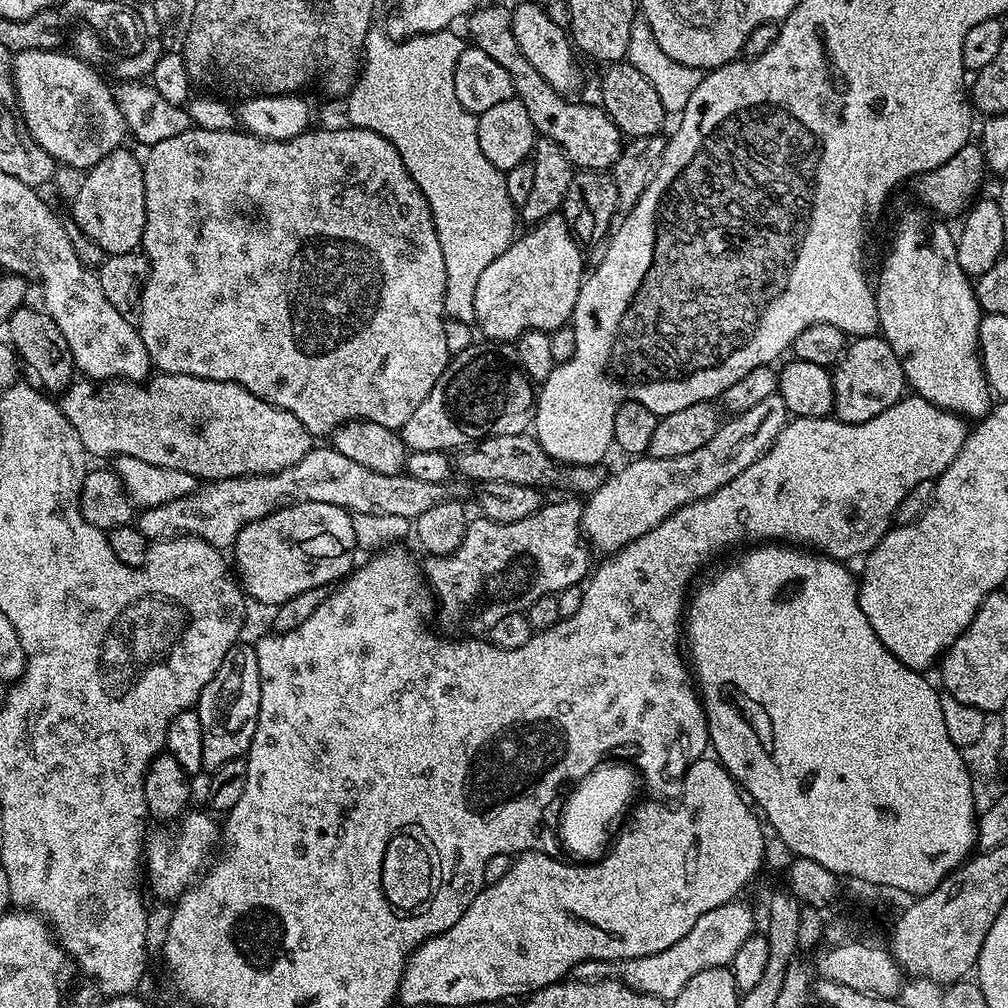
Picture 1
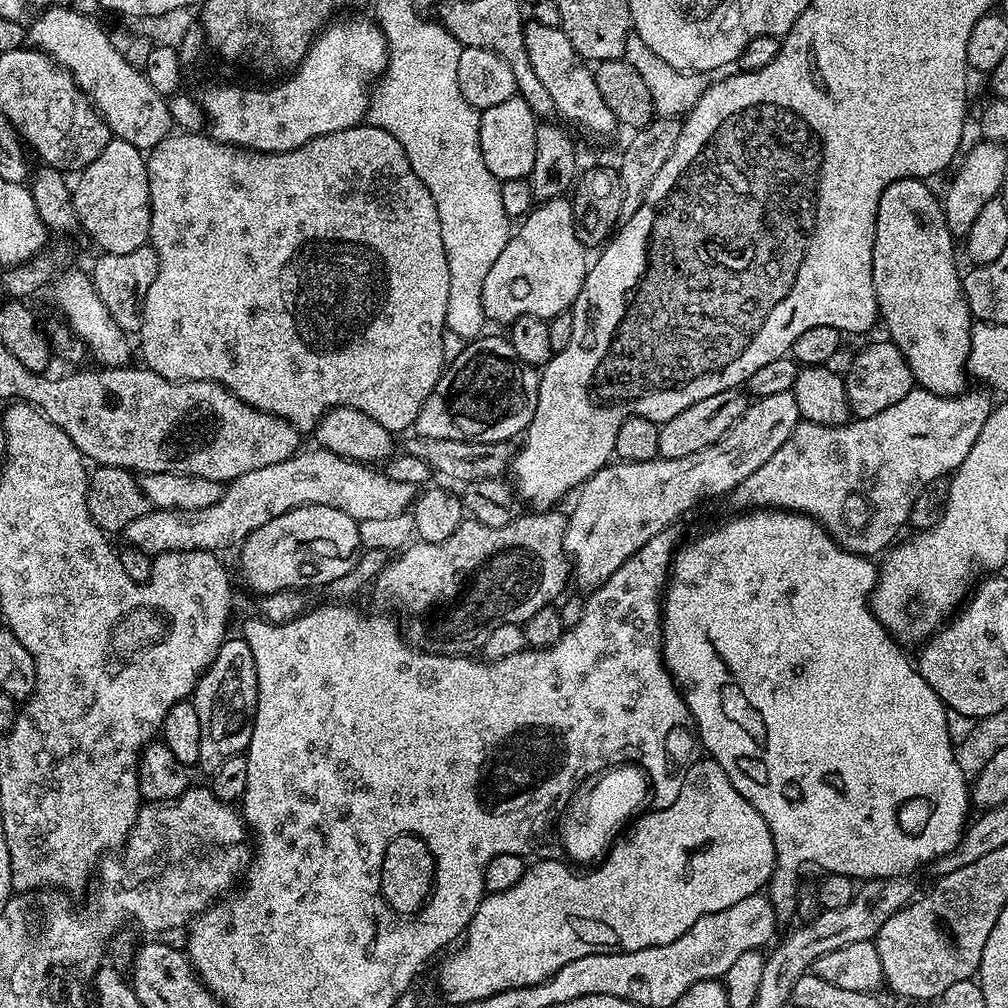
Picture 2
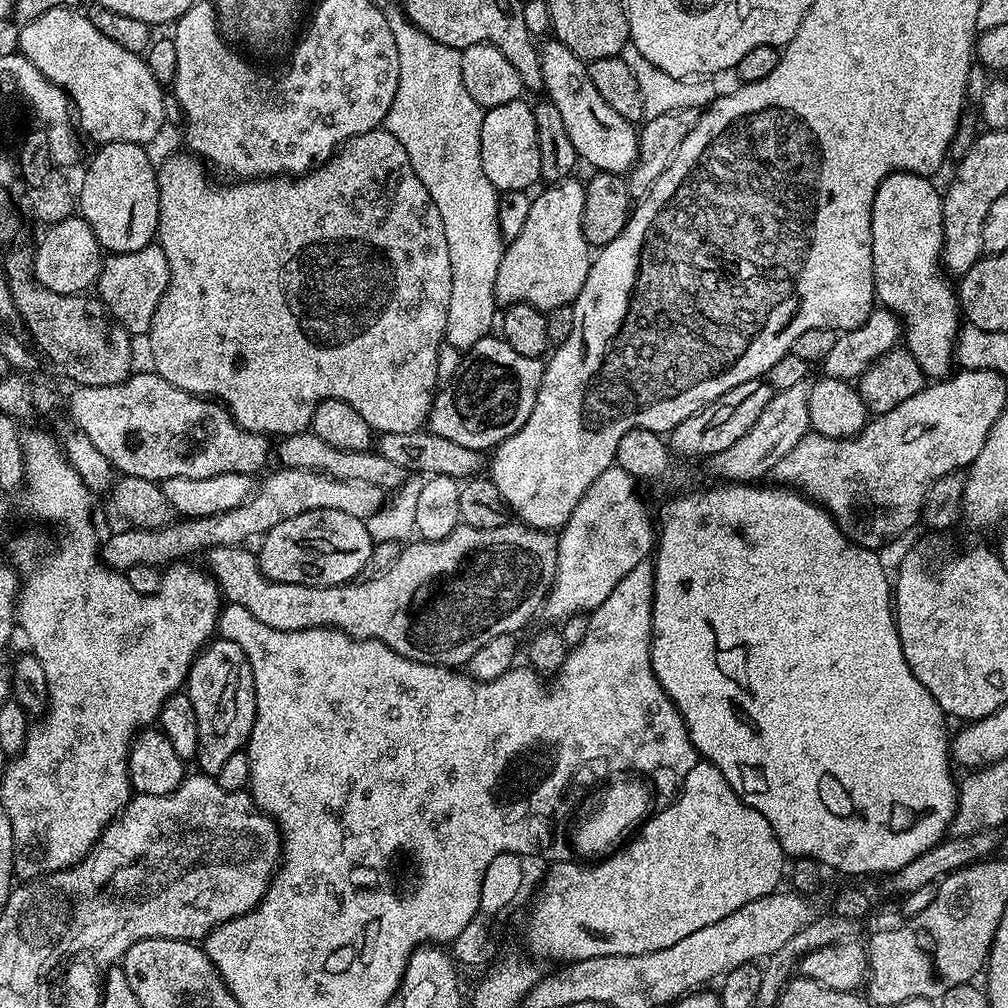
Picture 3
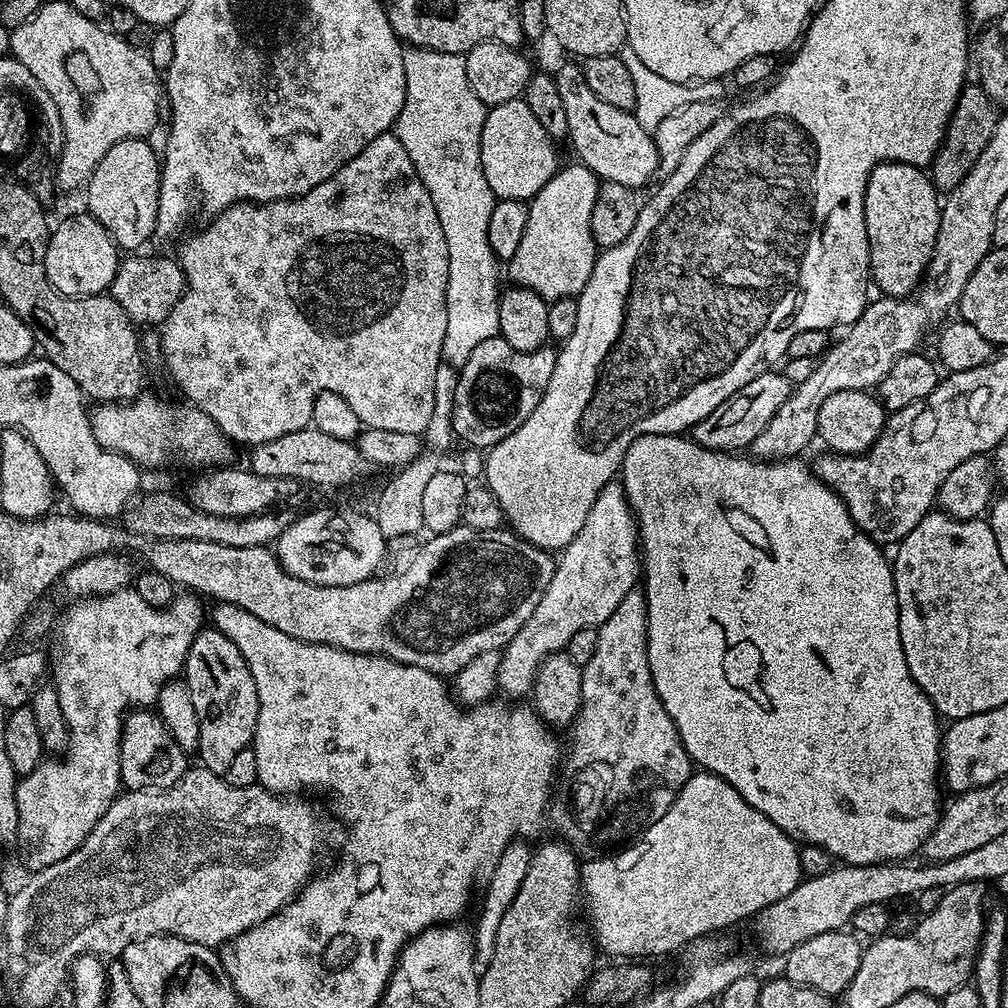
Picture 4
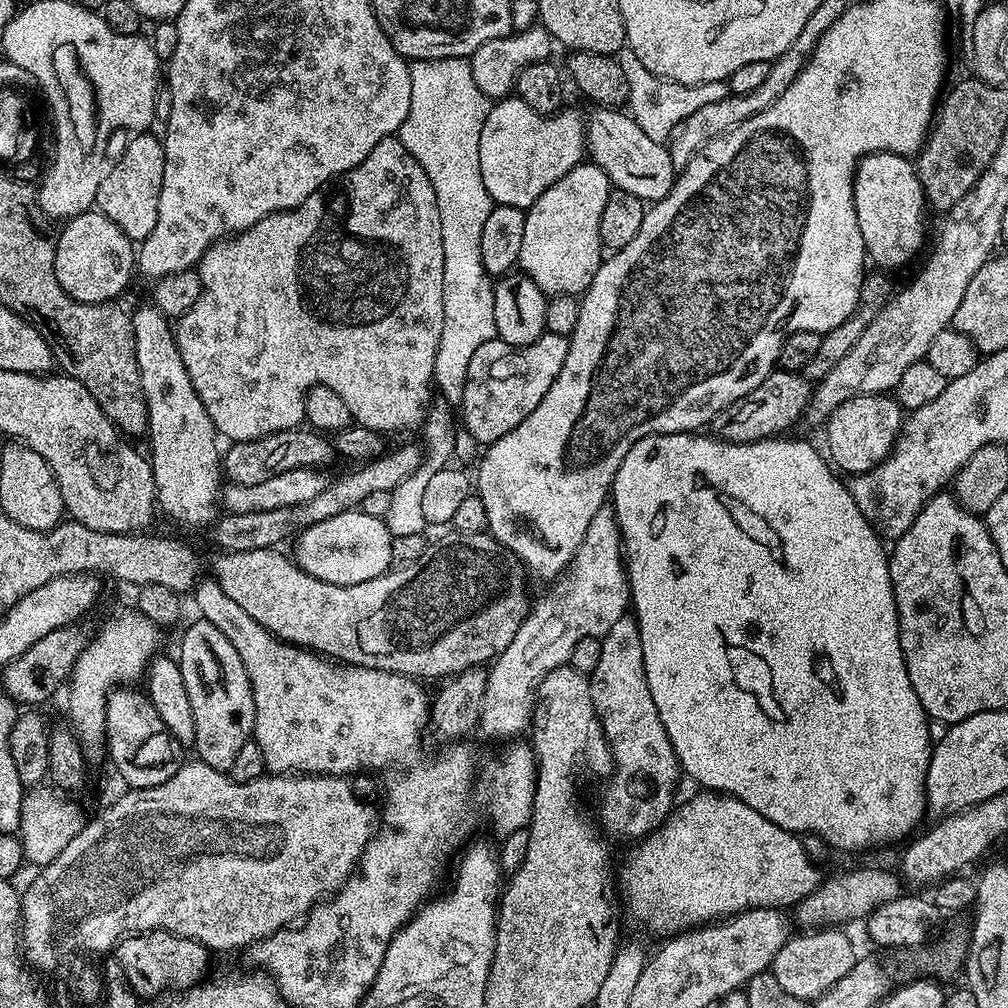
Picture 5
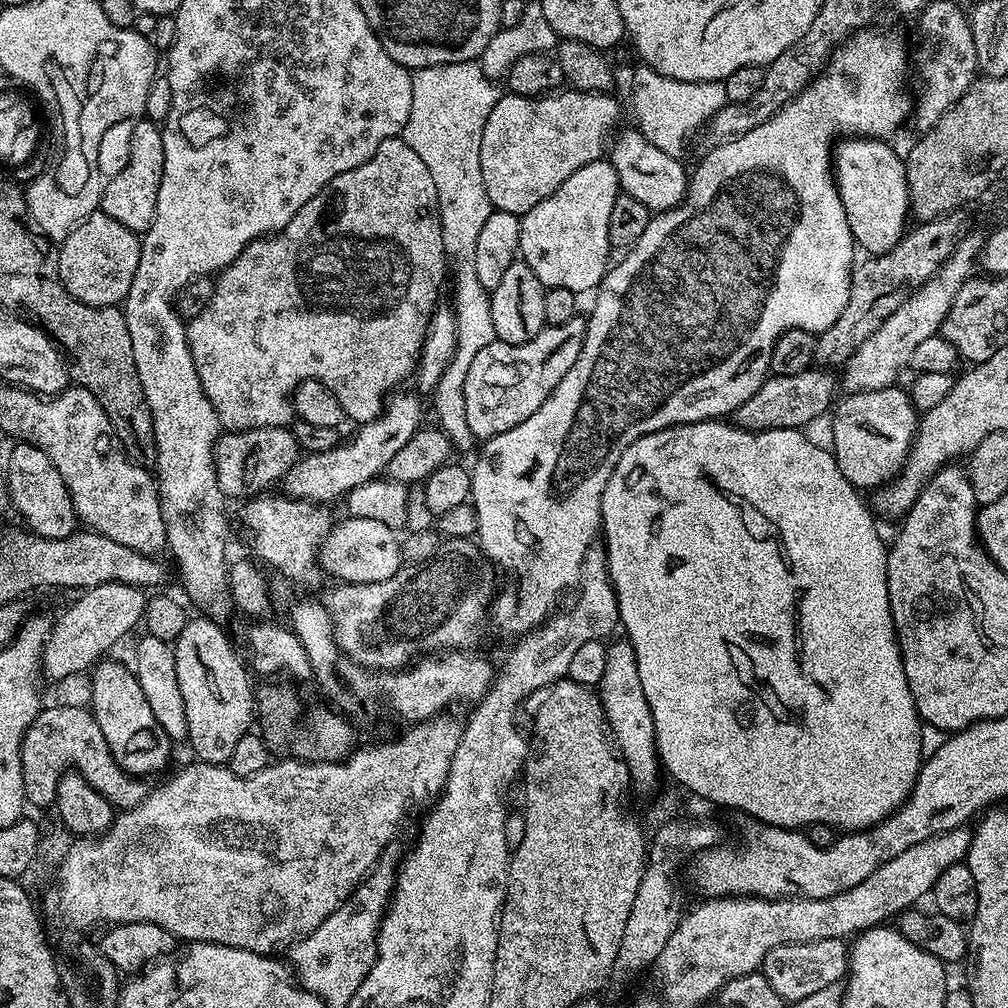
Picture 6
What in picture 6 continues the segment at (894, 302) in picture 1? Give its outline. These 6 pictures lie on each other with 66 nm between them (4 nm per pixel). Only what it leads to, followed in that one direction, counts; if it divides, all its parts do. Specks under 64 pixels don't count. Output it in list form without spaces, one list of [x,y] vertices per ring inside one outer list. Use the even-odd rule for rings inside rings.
[[[844,138],[835,145],[834,148],[834,175],[836,178],[836,189],[842,198],[842,210],[846,210],[846,222],[850,222],[850,230],[852,231],[852,239],[856,241],[861,249],[866,250],[865,253],[869,257],[880,256],[886,254],[890,249],[898,246],[899,242],[905,236],[906,229],[909,227],[910,209],[908,206],[908,182],[906,180],[906,170],[901,153],[896,153],[894,149],[880,138]]]

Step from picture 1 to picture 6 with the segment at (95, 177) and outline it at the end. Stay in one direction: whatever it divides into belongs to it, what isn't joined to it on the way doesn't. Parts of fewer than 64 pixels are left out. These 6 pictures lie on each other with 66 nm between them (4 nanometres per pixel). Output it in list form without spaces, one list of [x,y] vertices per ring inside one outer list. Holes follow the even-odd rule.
[[[140,118],[133,123],[132,149],[129,162],[117,176],[105,183],[104,195],[99,207],[110,218],[122,222],[132,232],[143,234],[148,231],[156,209],[156,195],[160,185],[160,175],[164,169],[164,133],[153,121]]]

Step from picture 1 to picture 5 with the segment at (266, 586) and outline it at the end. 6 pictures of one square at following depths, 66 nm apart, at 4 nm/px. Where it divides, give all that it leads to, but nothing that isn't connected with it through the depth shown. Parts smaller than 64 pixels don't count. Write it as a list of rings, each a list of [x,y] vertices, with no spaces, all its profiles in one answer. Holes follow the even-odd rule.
[[[363,510],[334,514],[334,518],[314,522],[295,537],[294,563],[306,574],[322,582],[338,586],[370,582],[370,578],[383,576],[393,567],[393,539],[392,531],[381,517]]]

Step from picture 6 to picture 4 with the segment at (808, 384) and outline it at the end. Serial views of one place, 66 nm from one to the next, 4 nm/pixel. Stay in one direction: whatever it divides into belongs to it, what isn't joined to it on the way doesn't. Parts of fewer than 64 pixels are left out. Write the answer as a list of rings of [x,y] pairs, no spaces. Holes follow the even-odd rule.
[[[765,370],[756,374],[754,382],[747,381],[746,386],[735,389],[731,396],[727,396],[726,402],[710,410],[706,418],[695,421],[690,429],[690,438],[698,446],[715,452],[735,453],[737,450],[751,449],[754,438],[758,438],[758,434],[770,426],[770,418],[774,418],[782,402],[790,398],[793,387],[783,371]]]

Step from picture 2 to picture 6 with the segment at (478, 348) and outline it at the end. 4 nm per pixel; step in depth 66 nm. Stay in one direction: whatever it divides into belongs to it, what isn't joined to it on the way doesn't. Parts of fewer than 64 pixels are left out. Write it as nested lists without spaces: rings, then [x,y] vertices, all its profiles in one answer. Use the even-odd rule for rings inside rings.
[[[577,314],[561,325],[546,326],[537,336],[530,338],[530,342],[507,344],[496,340],[475,355],[466,375],[465,402],[466,423],[477,441],[486,441],[491,436],[497,436],[518,426],[518,422],[526,422],[526,418],[530,418],[530,414],[534,414],[534,410],[538,410],[538,406],[542,406],[542,402],[550,398],[554,386],[558,386],[558,382],[562,382],[562,378],[572,372],[574,362],[578,362],[578,354],[582,354],[585,323],[585,317]]]

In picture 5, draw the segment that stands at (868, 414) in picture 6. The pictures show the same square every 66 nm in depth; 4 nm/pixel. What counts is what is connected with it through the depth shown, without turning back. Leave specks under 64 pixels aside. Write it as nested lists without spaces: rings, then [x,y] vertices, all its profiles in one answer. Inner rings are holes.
[[[888,394],[859,396],[842,402],[842,406],[830,413],[826,421],[829,452],[827,455],[831,463],[841,473],[869,472],[892,453],[896,439],[900,436],[900,426],[904,422],[904,417],[905,413],[900,407],[899,400]]]

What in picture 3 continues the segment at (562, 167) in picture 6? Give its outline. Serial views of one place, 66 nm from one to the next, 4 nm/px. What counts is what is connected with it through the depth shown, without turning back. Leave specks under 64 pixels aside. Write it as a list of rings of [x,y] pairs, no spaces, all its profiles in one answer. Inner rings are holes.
[[[521,98],[506,102],[502,106],[487,109],[484,114],[480,135],[482,170],[486,170],[486,178],[490,178],[497,193],[528,190],[532,183],[540,180],[538,130],[534,126],[532,104],[526,101]]]

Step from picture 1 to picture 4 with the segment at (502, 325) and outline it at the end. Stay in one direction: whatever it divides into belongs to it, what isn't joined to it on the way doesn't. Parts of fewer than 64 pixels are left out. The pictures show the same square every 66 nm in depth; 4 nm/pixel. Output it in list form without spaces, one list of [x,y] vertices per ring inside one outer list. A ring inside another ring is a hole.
[[[573,163],[569,168],[564,166],[557,170],[550,182],[546,182],[546,186],[542,186],[542,190],[532,197],[528,204],[526,234],[522,234],[522,242],[514,258],[506,264],[513,285],[534,290],[534,294],[549,302],[579,296],[586,282],[590,282],[598,255],[594,234],[590,230],[590,214],[594,214],[594,198],[598,198],[601,181],[583,163]]]

